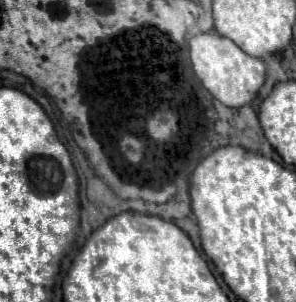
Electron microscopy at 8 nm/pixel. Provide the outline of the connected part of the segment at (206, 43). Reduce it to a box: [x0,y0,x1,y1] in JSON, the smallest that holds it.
[191,31,265,107]

